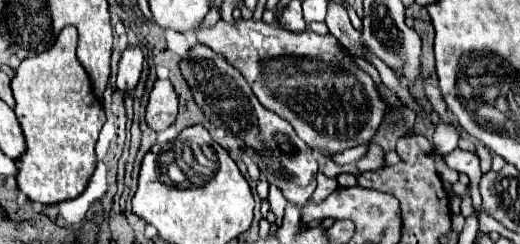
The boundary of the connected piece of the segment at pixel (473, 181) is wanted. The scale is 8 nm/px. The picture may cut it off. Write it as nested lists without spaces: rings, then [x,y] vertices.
[[[455,149],[449,155],[445,155],[445,163],[449,167],[457,169],[459,173],[467,173],[469,175],[469,190],[472,204],[476,212],[480,212],[482,210],[482,198],[478,186],[481,179],[481,168],[477,153]]]

